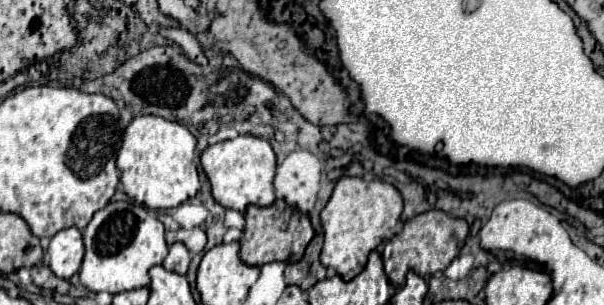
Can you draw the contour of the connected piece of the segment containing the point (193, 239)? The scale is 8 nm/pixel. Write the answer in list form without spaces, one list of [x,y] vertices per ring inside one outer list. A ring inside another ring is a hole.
[[[196,227],[196,229],[178,229],[178,231],[168,231],[166,233],[166,243],[182,243],[190,253],[200,253],[206,245],[206,233]]]

